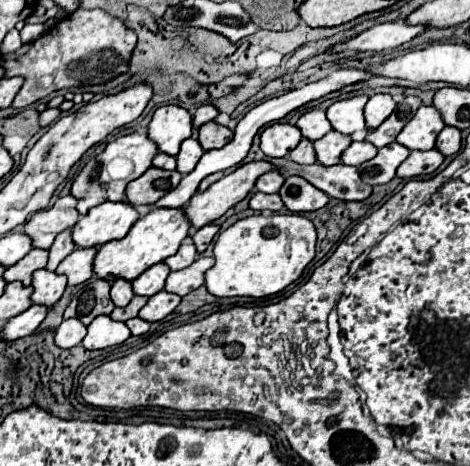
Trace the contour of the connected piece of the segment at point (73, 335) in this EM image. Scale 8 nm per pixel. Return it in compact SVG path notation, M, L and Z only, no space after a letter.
M67 318L61 322L61 326L55 332L55 342L61 348L71 348L81 344L83 336L85 336L85 324L79 318Z

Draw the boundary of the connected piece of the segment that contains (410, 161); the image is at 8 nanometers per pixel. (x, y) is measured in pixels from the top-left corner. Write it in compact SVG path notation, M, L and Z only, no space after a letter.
M437 148L431 150L413 150L411 156L407 156L405 162L397 168L397 176L401 178L415 178L415 176L429 176L433 174L441 164L445 156L437 152Z

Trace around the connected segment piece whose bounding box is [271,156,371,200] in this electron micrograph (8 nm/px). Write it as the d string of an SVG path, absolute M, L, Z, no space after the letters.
M287 156L281 160L271 160L281 174L297 174L309 180L313 186L329 194L331 198L339 200L365 200L371 194L371 186L365 184L359 178L359 172L355 166L335 164L335 166L323 166L319 162L311 166L295 164Z

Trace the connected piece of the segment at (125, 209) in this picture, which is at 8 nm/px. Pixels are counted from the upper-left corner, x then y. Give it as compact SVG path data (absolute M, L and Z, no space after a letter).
M107 200L91 208L89 214L75 224L73 242L79 248L89 248L95 244L105 244L109 240L123 238L137 218L139 212L133 204L125 200L121 202Z

